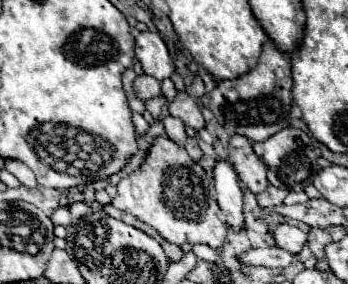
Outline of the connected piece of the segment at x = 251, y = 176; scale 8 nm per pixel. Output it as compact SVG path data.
M232 136L230 138L230 160L232 166L238 174L238 178L242 180L242 184L254 192L260 194L266 190L268 186L268 178L266 178L266 166L264 162L254 154L252 144L246 136Z

